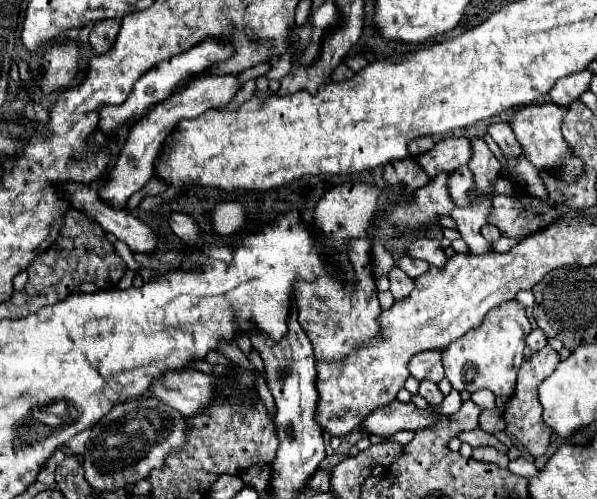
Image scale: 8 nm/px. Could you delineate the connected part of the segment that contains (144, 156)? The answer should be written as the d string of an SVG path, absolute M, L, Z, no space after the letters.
M234 74L202 76L202 78L198 78L198 82L194 82L192 86L182 90L180 94L174 94L166 102L158 104L144 120L134 124L134 128L130 130L130 136L120 150L120 158L118 158L114 170L110 172L108 182L100 188L102 200L106 200L108 204L112 204L116 208L124 208L128 198L134 192L138 192L152 178L154 160L160 156L166 138L172 134L172 130L178 126L178 122L184 120L184 118L196 118L210 108L226 106L236 96L236 90L238 90L238 78Z

